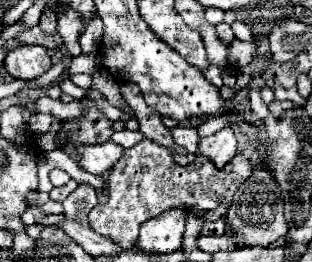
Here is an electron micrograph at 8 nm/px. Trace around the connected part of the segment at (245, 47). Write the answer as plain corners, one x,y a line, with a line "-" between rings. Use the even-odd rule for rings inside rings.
234,40
230,46
228,46
228,62
230,66
246,66
252,56
254,56
254,44
252,42
242,42
242,40

